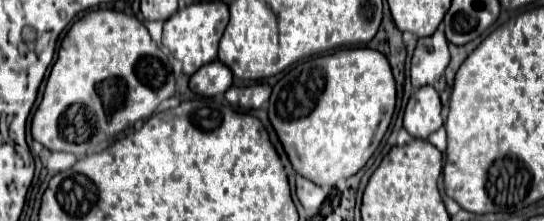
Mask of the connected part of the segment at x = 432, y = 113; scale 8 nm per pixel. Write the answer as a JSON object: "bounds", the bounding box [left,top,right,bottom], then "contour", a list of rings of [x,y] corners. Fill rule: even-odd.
{"bounds":[404,87,442,139],"contour":[[[420,87],[408,101],[404,111],[404,129],[418,139],[426,139],[430,133],[442,127],[440,97],[434,87]]]}

